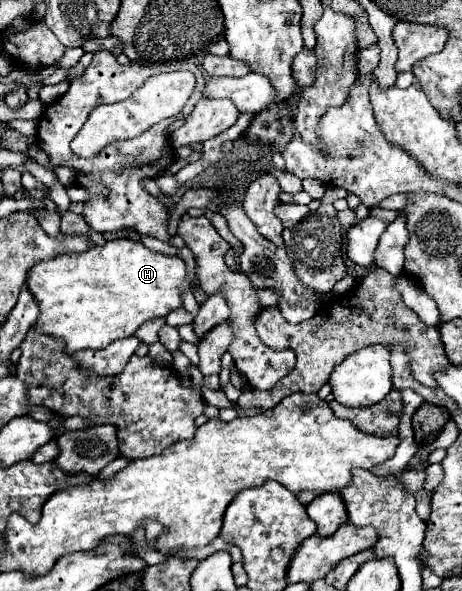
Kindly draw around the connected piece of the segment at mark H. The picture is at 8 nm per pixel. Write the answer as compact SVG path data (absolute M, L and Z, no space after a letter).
M114 239L84 253L58 255L50 261L40 261L28 271L26 283L32 287L32 295L36 295L36 301L40 303L40 319L36 321L38 329L64 337L68 353L82 349L104 349L116 339L134 335L142 323L156 317L166 317L170 311L180 309L182 293L194 289L194 283L186 277L186 263L178 255L170 257L154 253L142 243L130 239Z

